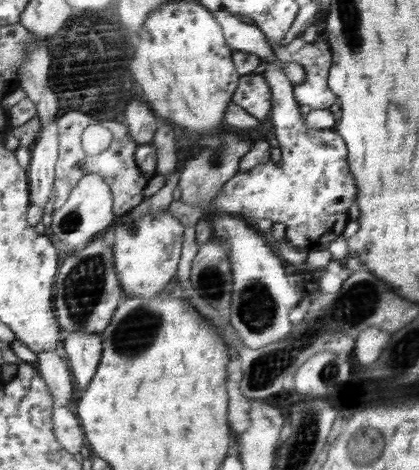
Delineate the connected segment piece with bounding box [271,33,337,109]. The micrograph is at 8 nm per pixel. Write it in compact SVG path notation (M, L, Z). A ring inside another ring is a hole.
M323 33L316 37L313 43L304 41L298 35L289 44L272 43L271 46L274 57L282 65L295 63L302 66L305 70L303 81L300 84L293 85L293 95L296 102L302 105L306 104L306 106L310 106L312 109L329 109L336 102L337 94L334 94L334 91L331 91L328 85L329 70L333 67L332 49Z

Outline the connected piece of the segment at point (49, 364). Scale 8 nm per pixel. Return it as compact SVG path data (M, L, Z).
M44 351L38 354L38 365L45 374L46 382L50 383L53 397L60 404L66 404L74 398L74 375L71 365L56 351Z

